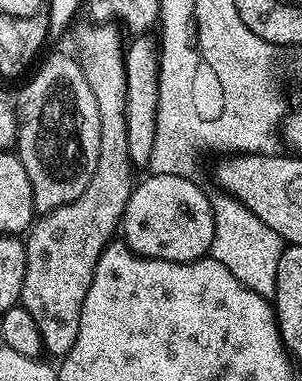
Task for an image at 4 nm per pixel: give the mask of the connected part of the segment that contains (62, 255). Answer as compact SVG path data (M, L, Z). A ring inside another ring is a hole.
M114 23L89 24L78 33L77 56L84 71L84 79L88 79L88 87L92 87L92 96L96 99L97 109L100 110L100 159L96 159L96 171L92 171L92 179L84 189L84 195L35 220L24 237L28 251L28 271L24 274L24 291L20 305L36 321L44 350L47 354L51 353L55 359L61 359L68 351L72 351L72 343L76 343L76 335L80 335L80 311L84 307L84 295L88 295L88 287L92 287L92 275L96 271L100 255L119 232L124 207L128 207L128 199L136 184L136 171L128 155L126 62L124 40L122 41L124 33Z

